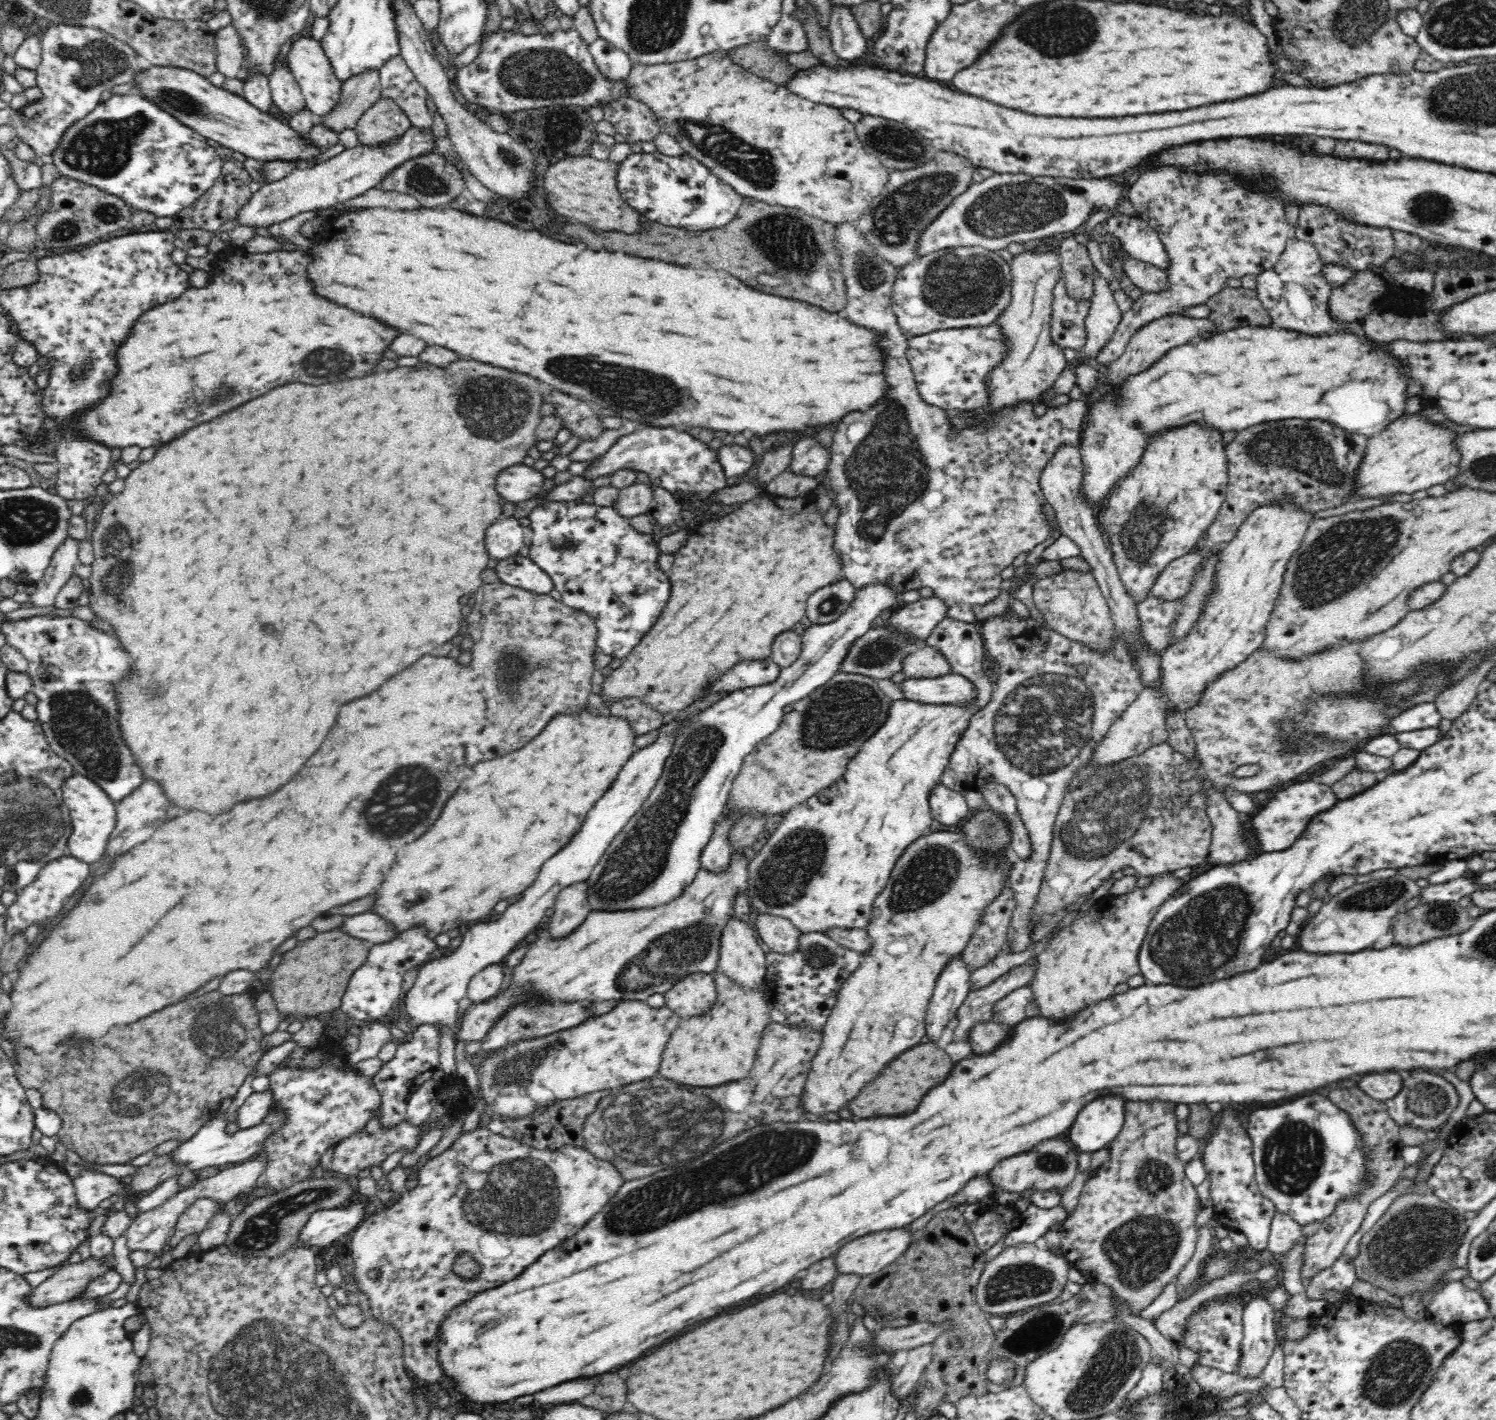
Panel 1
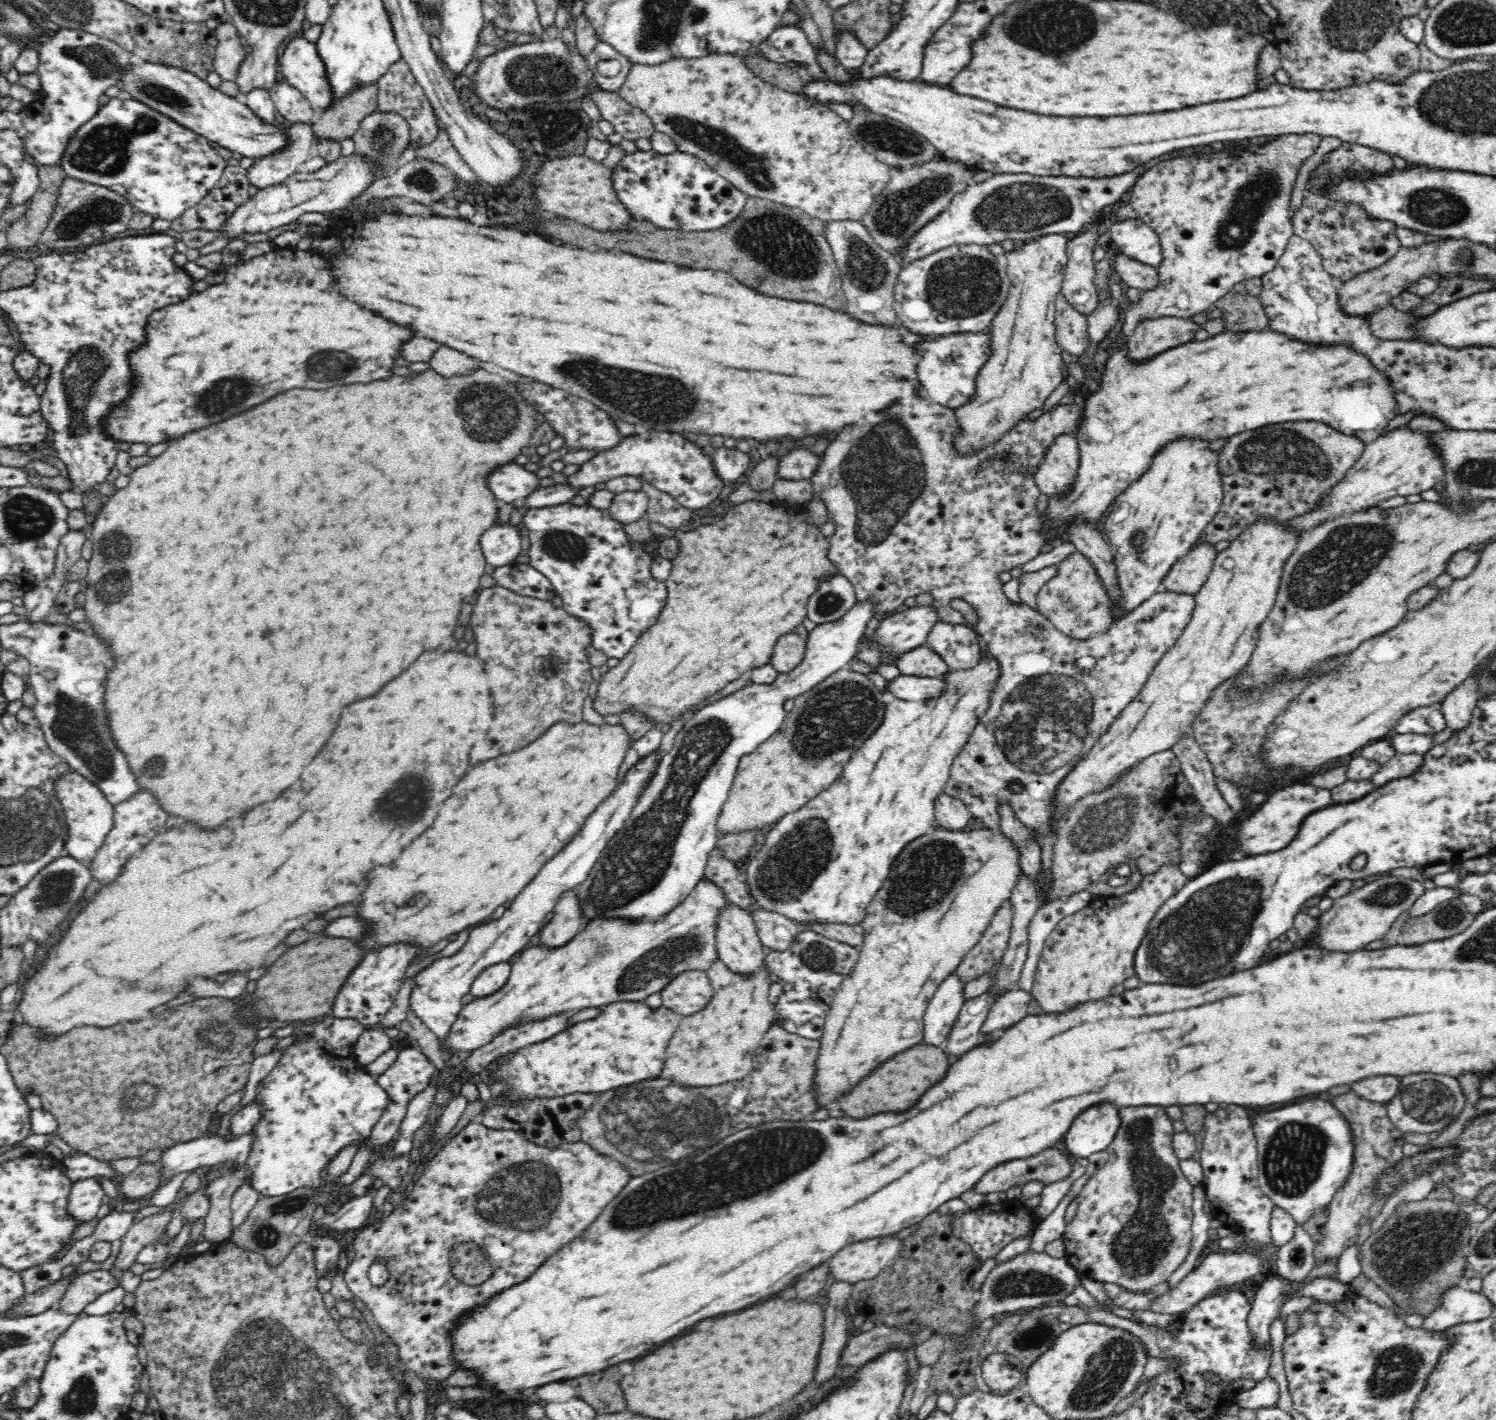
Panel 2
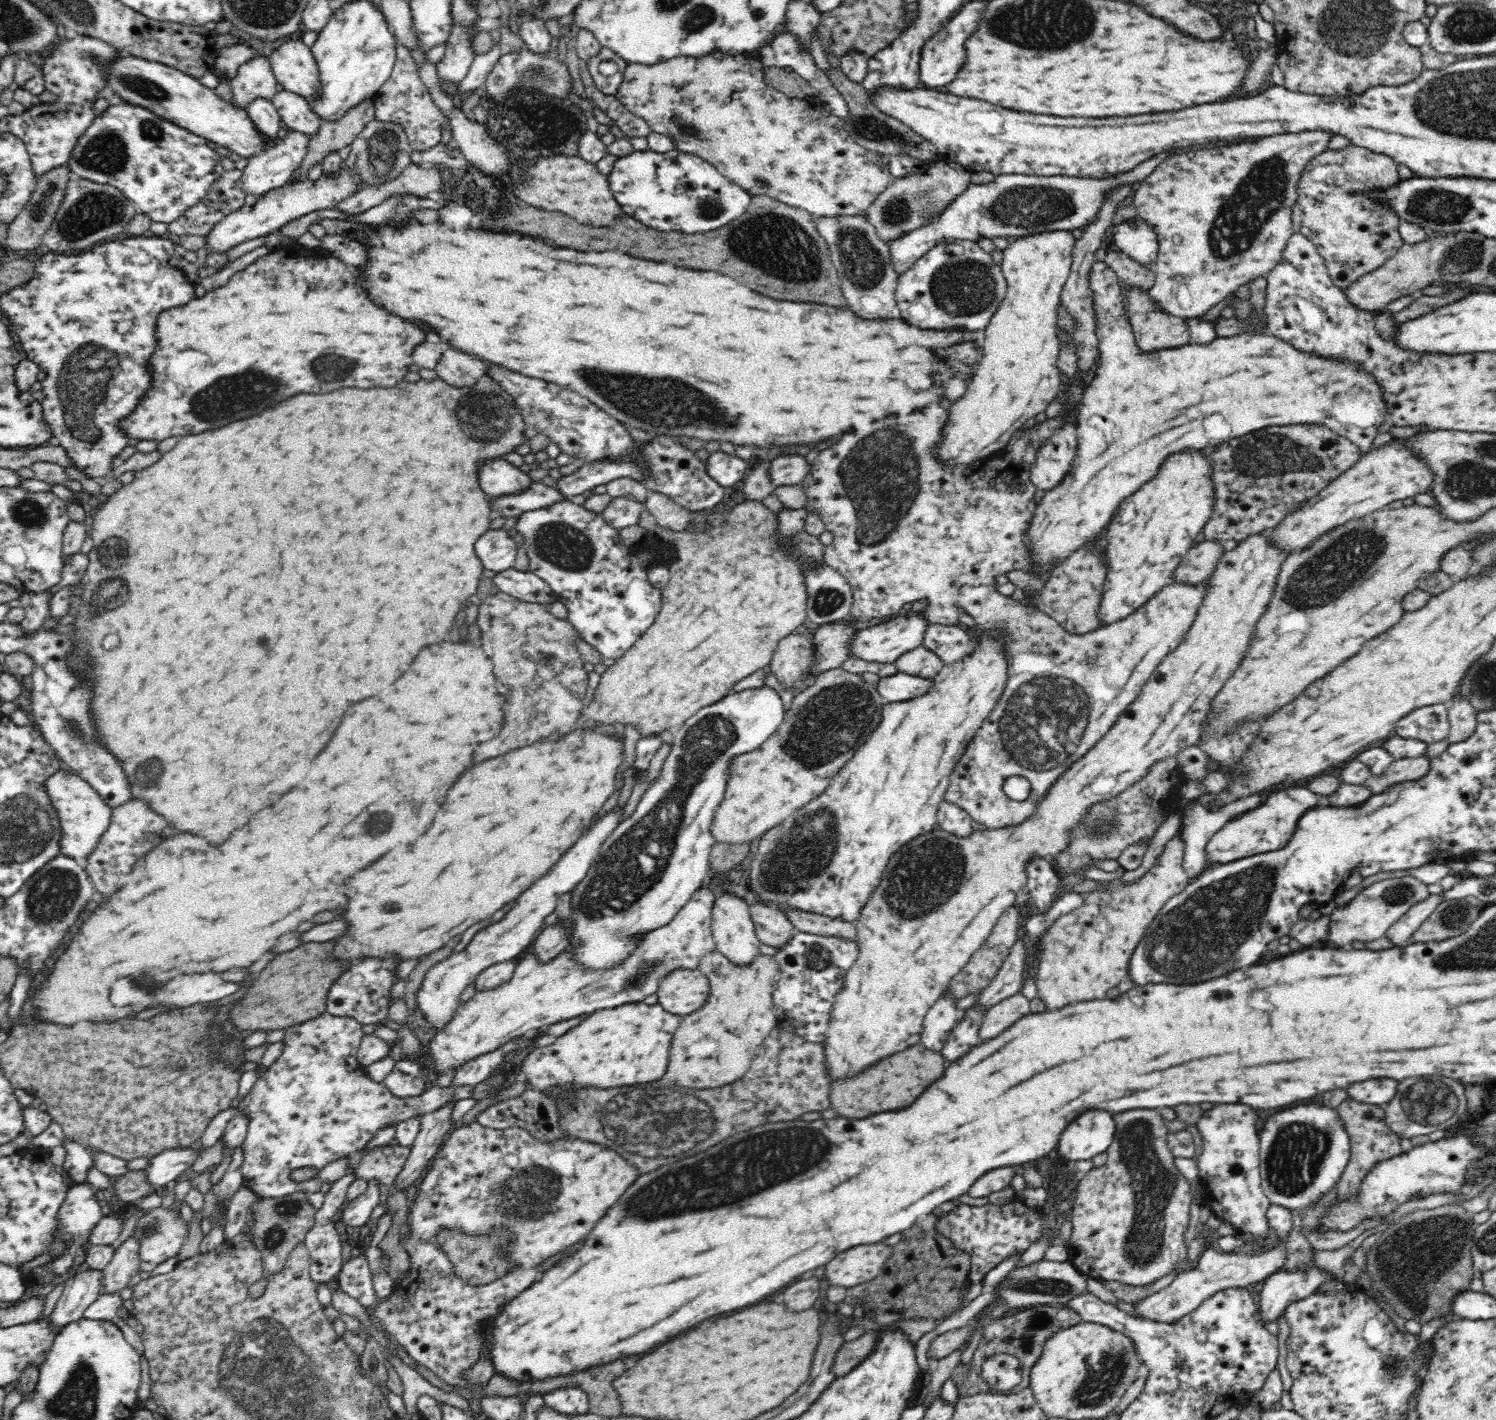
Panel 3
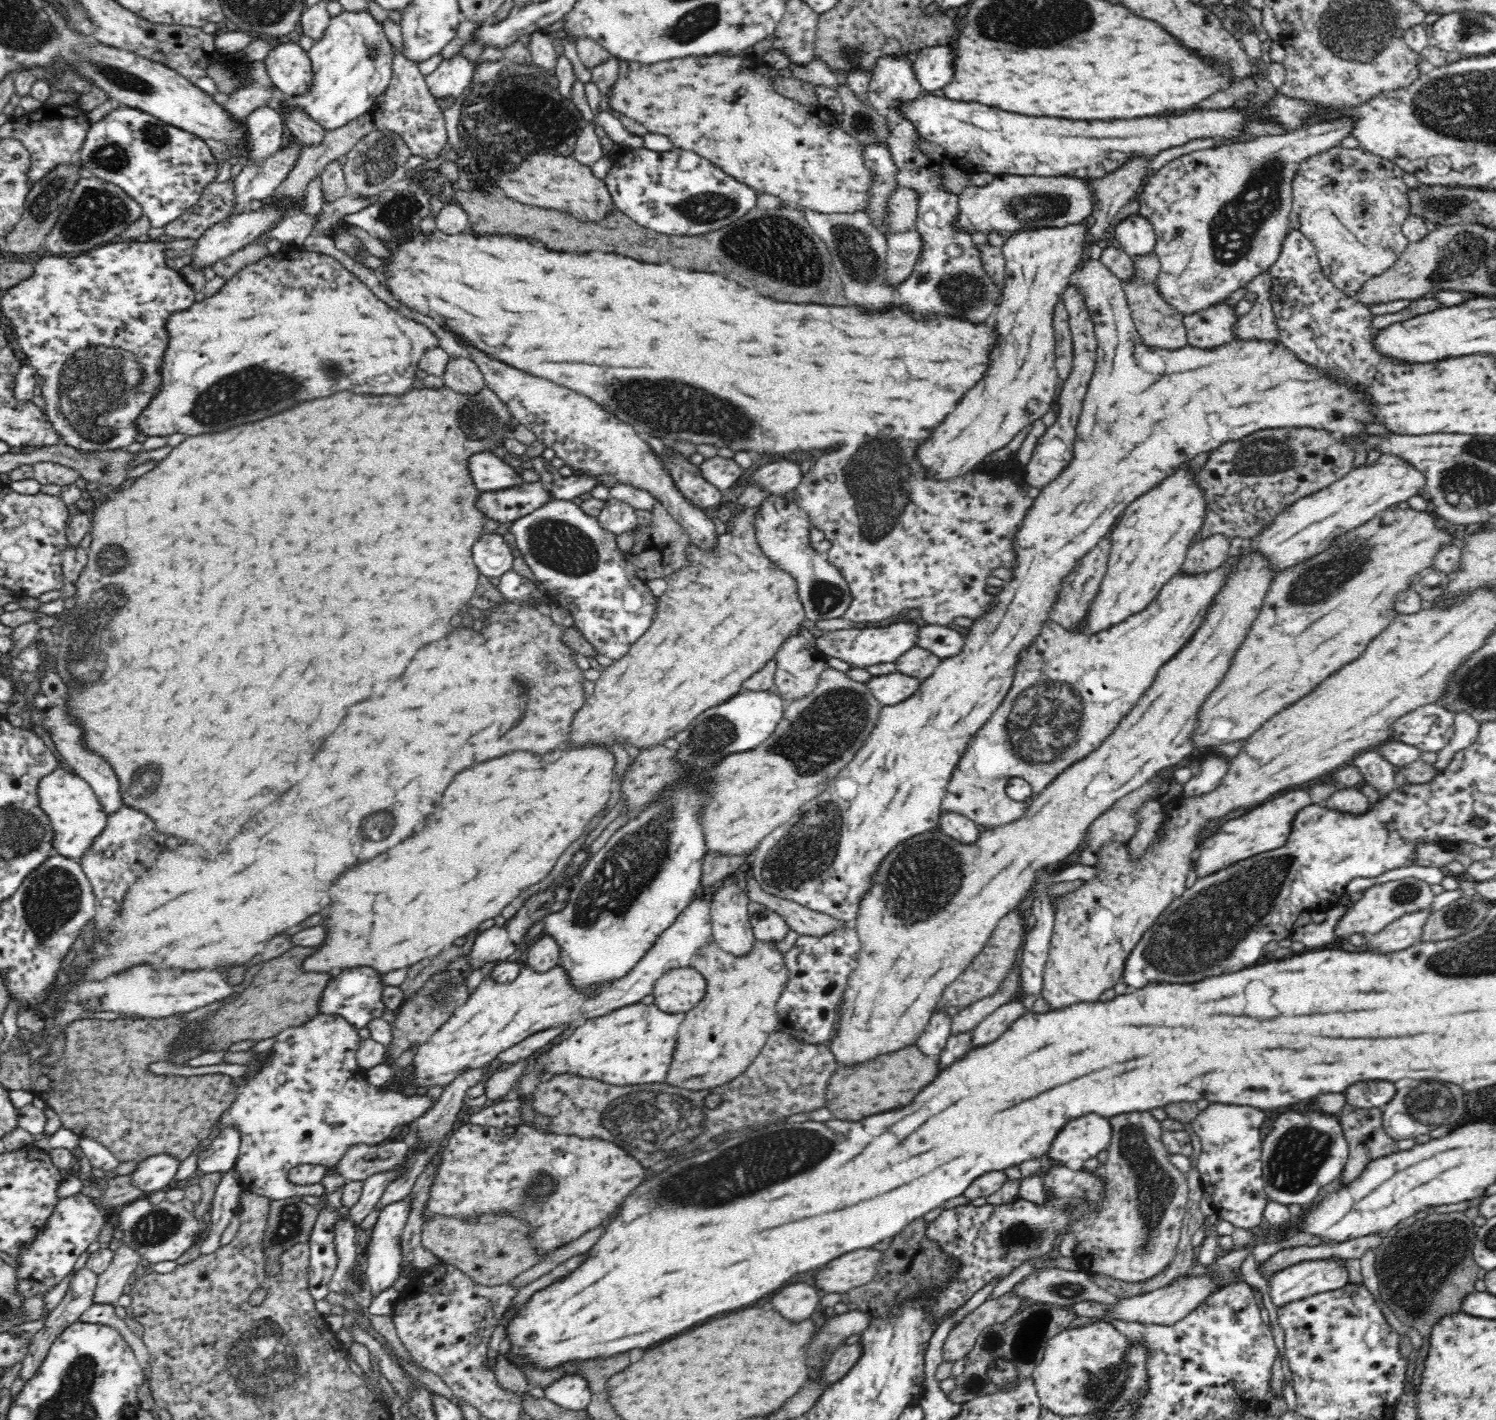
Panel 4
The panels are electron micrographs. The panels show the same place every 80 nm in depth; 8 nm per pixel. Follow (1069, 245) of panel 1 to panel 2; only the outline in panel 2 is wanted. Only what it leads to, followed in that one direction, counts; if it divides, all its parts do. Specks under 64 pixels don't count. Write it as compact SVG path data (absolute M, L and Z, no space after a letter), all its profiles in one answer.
M1099 220L1086 231L1068 241L1066 263L1061 293L1066 301L1088 318L1099 303L1099 292L1094 286L1095 261L1092 254L1097 240Z

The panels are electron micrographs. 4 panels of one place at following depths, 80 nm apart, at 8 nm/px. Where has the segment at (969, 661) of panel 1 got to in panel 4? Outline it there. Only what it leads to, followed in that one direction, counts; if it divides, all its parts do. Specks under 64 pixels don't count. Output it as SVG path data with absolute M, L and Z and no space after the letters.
M925 625L918 630L916 645L932 652L938 658L948 659L964 646L963 631L953 626Z

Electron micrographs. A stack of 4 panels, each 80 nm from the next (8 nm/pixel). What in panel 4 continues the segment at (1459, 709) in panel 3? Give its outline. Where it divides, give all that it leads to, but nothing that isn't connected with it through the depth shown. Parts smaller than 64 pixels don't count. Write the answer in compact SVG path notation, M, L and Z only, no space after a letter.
M1464 712L1454 715L1455 731L1450 742L1440 752L1437 752L1437 761L1433 764L1437 770L1445 769L1450 764L1453 756L1474 744L1479 735L1480 725L1472 716Z

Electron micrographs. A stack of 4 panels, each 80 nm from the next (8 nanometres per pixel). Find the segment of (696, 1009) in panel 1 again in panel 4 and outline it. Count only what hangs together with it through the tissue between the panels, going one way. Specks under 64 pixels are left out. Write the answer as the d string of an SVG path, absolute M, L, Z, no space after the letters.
M692 967L675 968L660 976L652 986L654 1005L664 1012L688 1012L706 992L706 982Z

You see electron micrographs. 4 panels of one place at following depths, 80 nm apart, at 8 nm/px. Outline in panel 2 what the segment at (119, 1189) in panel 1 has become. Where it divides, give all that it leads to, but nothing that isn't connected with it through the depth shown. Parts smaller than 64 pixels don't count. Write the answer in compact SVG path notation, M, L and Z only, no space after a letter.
M92 1178L73 1183L66 1204L66 1213L78 1225L96 1220L97 1212L102 1206L104 1191L100 1184Z

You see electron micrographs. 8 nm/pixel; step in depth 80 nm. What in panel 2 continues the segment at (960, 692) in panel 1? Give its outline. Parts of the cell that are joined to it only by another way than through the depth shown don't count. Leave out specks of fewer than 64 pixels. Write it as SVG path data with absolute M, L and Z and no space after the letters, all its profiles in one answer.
M900 674L892 680L887 680L884 692L900 700L928 700L944 694L946 690L952 692L950 687L938 677L908 676Z

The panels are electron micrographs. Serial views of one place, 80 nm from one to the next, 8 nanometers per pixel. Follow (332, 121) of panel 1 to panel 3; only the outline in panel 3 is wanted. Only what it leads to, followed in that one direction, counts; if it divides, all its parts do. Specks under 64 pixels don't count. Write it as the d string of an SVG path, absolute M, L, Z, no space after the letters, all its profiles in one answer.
M366 99L336 122L324 121L318 134L309 140L306 156L290 176L288 184L304 182L304 179L308 179L310 169L318 163L322 164L327 154L338 153L351 145L364 127L375 118L373 99Z

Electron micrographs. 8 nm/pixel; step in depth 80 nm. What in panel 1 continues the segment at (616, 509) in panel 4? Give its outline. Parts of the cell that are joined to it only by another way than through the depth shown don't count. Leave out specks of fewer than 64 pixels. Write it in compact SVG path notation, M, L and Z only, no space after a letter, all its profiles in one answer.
M639 481L619 491L612 508L624 519L632 519L640 514L648 514L652 500L652 483Z

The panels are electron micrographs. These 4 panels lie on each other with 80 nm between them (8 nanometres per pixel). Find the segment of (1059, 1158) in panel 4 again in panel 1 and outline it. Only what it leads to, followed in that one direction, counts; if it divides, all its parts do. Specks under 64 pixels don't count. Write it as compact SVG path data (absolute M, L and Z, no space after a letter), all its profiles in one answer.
M1102 1096L1090 1102L1072 1123L1066 1138L1078 1153L1093 1153L1108 1148L1124 1124L1124 1100Z

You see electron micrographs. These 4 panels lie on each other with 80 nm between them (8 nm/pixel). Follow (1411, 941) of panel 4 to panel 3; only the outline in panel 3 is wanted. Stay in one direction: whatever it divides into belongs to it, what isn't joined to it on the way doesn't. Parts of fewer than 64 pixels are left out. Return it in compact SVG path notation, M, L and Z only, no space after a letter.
M1432 894L1428 900L1414 904L1408 912L1404 913L1391 928L1388 928L1384 938L1391 941L1394 947L1404 947L1404 944L1416 934L1416 930L1443 902L1443 896Z

